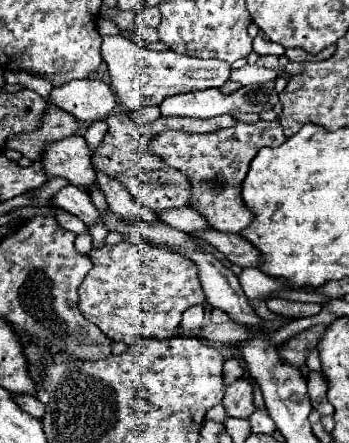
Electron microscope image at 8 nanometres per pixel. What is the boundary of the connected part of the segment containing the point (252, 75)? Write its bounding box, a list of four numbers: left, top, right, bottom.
[230,64,280,84]

